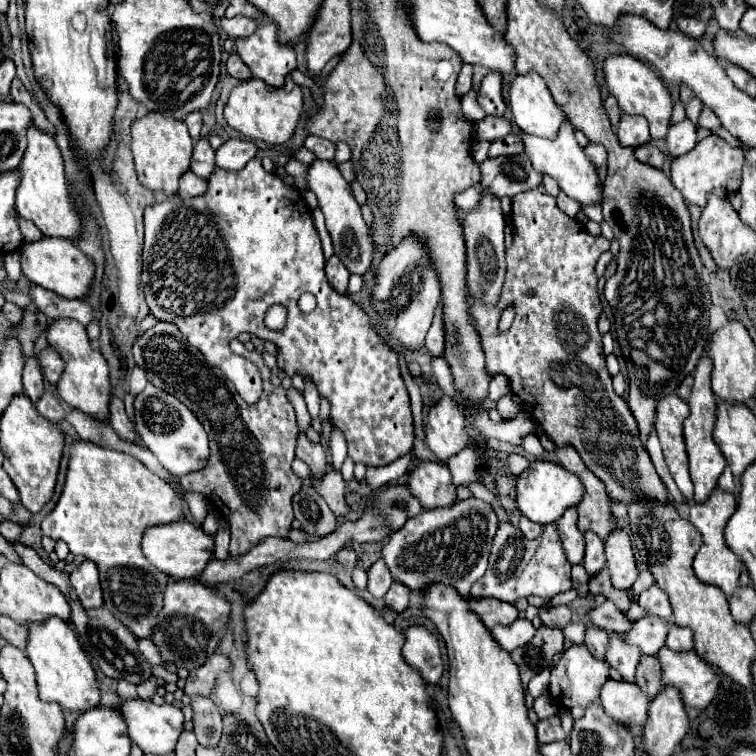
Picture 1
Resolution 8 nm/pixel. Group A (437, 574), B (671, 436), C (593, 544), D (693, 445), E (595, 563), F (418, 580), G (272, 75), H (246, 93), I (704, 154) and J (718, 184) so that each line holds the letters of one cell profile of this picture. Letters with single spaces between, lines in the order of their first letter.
A F
B
C E
D
G
H
I J

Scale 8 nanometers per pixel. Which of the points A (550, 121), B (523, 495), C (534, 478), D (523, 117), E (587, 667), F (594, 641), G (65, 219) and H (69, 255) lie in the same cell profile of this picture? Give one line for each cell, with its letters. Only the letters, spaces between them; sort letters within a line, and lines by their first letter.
A D
B C
E
F
G
H

